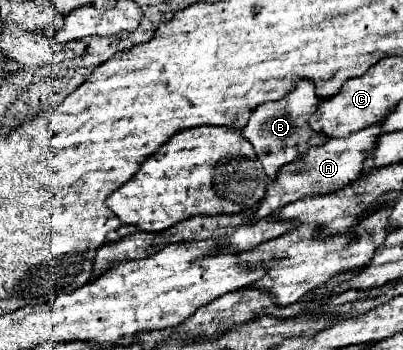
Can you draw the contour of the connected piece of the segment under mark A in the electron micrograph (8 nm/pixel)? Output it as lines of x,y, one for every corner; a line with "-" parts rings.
379,124
367,126
355,134
351,134
351,138
329,138
327,144
311,148
305,152
303,158
297,158
291,164
281,166
277,178
273,178
267,184
267,194
261,198
257,210
251,214
249,222
259,222
271,214
275,214
281,206
295,202
299,198
305,196
313,196
313,194
331,194
339,188
345,188
347,184
355,182
359,178
359,170
363,170
363,158
367,156
367,150
371,150
371,146
375,144
375,138
381,134

